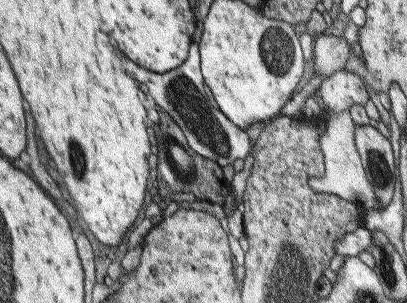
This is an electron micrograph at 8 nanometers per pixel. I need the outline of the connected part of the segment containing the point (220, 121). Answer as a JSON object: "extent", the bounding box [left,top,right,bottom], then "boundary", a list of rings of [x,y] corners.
{"extent":[122,43,251,168],"boundary":[[[197,43],[190,46],[187,59],[174,70],[164,73],[154,73],[136,65],[133,61],[122,57],[122,66],[128,77],[132,77],[146,87],[147,94],[155,101],[158,107],[165,111],[181,129],[187,144],[202,157],[210,159],[220,168],[232,166],[236,159],[244,160],[250,153],[251,143],[245,130],[234,125],[212,100],[210,93],[205,93],[203,77],[200,69],[199,47]]]}

